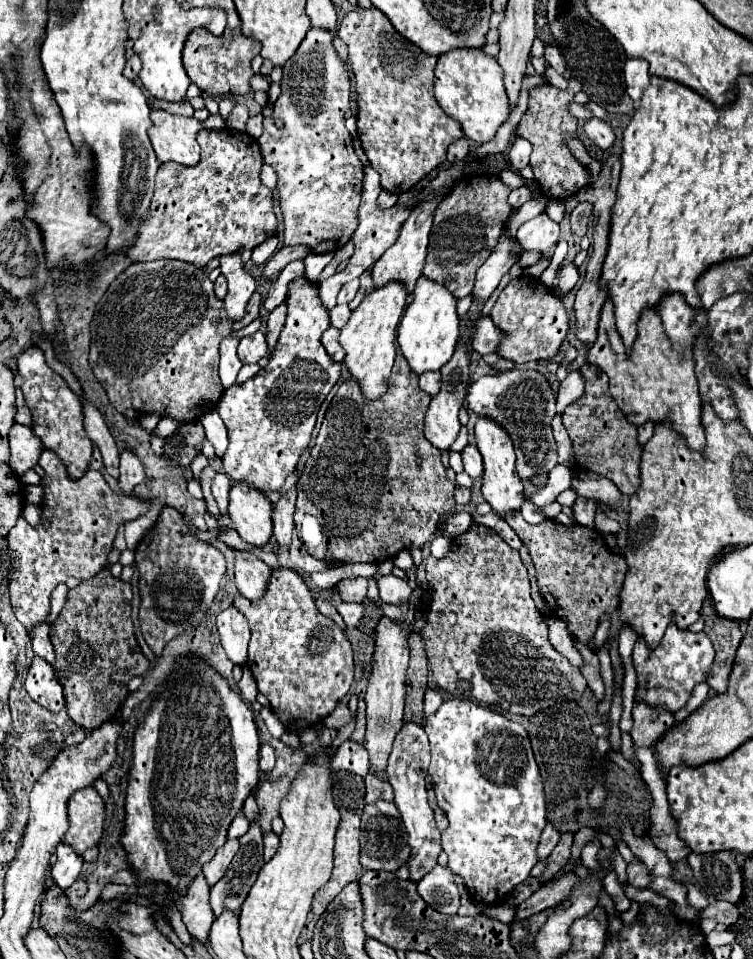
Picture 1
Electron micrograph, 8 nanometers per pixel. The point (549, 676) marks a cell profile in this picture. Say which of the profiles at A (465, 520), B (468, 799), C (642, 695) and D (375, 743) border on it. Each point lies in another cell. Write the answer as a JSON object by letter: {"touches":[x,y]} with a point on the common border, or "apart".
{"A":{"touches":[463,532]},"B":{"touches":[482,704]},"C":"apart","D":{"touches":[426,622]}}

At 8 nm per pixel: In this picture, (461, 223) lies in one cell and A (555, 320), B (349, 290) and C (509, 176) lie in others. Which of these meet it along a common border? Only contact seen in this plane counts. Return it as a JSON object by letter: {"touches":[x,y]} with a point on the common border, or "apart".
{"A":"apart","B":"apart","C":{"touches":[503,182]}}

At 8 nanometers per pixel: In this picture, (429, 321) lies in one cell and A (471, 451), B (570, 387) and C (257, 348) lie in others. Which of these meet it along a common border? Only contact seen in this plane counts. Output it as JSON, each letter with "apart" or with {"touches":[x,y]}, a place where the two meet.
{"A":"apart","B":"apart","C":"apart"}

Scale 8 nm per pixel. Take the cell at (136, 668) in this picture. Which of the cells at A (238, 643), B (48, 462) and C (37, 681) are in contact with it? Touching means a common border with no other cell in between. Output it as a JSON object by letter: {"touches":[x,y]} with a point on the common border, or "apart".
{"A":"apart","B":{"touches":[96,575]},"C":{"touches":[61,684]}}

